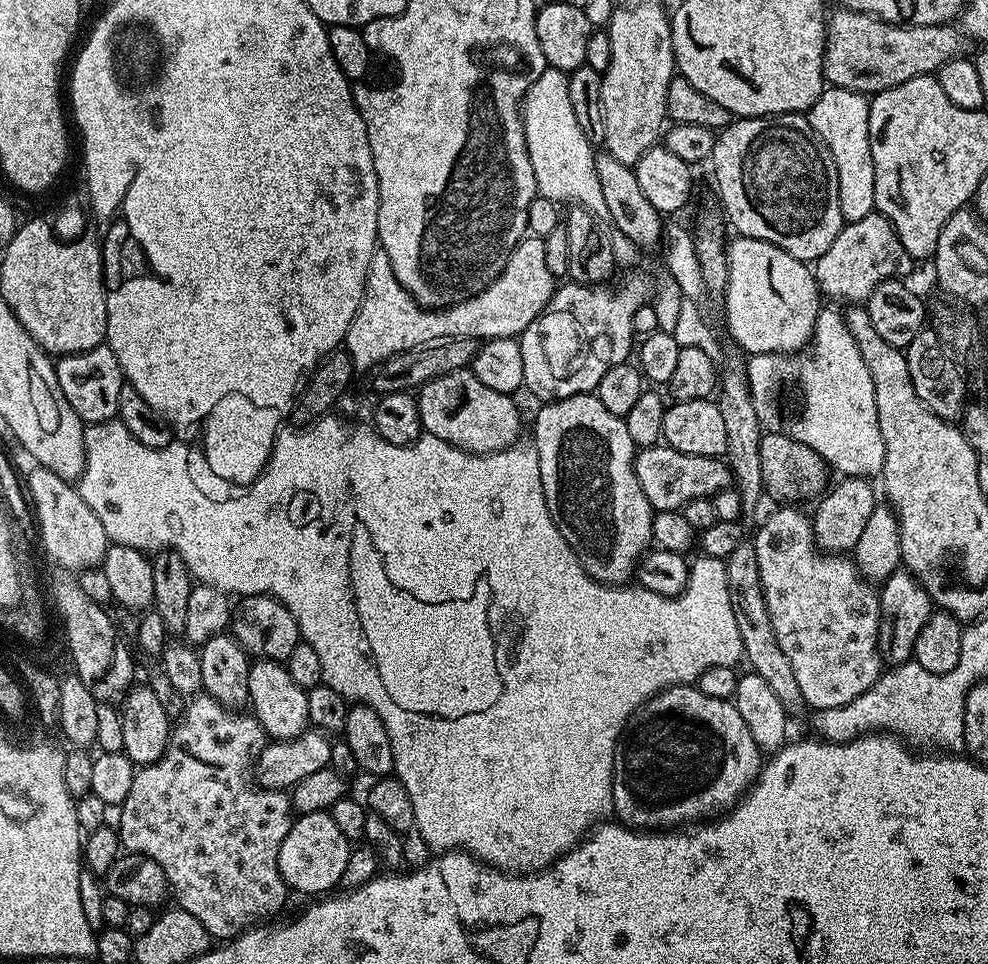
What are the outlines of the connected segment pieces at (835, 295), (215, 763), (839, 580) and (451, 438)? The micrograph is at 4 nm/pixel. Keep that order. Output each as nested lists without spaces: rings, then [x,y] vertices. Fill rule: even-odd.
[[[873,210],[866,218],[849,220],[834,238],[830,250],[814,261],[816,285],[821,293],[832,300],[841,300],[844,306],[859,305],[867,302],[870,294],[882,282],[907,277],[907,272],[914,267],[910,254],[898,242],[898,234],[892,223],[881,212]]]
[[[197,694],[187,701],[184,712],[179,720],[175,721],[172,738],[168,741],[168,748],[162,754],[162,758],[153,764],[143,765],[137,771],[134,783],[130,785],[130,794],[126,794],[126,802],[119,809],[118,831],[121,845],[129,853],[145,856],[158,862],[158,866],[162,866],[168,879],[171,895],[173,897],[176,895],[175,903],[190,914],[194,914],[194,918],[198,918],[198,922],[202,922],[202,926],[206,926],[209,937],[216,942],[235,940],[237,936],[247,932],[249,928],[267,921],[264,920],[267,916],[278,915],[283,910],[288,896],[290,897],[289,886],[278,870],[278,850],[282,850],[282,841],[286,839],[286,834],[292,825],[294,809],[287,791],[261,788],[254,779],[256,758],[263,751],[265,743],[264,727],[256,721],[255,716],[244,710],[233,710],[222,706],[210,695]]]
[[[780,506],[777,512],[768,516],[768,521],[756,532],[754,543],[756,545],[756,557],[758,558],[758,574],[762,582],[762,590],[766,598],[766,606],[770,618],[774,622],[774,634],[794,670],[794,678],[798,678],[798,690],[802,694],[804,704],[809,709],[833,708],[834,706],[846,706],[854,698],[858,698],[878,679],[882,671],[882,657],[880,655],[880,593],[873,581],[865,580],[857,570],[855,563],[847,555],[829,554],[816,544],[816,535],[812,533],[812,522],[809,513],[799,512],[796,506]]]
[[[460,368],[454,374],[442,374],[442,378],[426,382],[415,393],[415,398],[420,411],[421,429],[427,435],[442,438],[442,442],[450,442],[464,452],[477,452],[480,456],[487,456],[490,452],[506,450],[521,439],[520,408],[515,404],[515,399],[498,390],[490,390],[490,386],[478,382],[476,375],[468,368]]]

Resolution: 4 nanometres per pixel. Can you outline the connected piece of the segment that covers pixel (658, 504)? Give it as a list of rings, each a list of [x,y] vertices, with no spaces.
[[[663,442],[639,449],[635,466],[638,486],[642,486],[642,494],[646,494],[646,502],[650,502],[653,513],[681,511],[686,502],[711,498],[734,484],[727,459],[719,456],[682,454]]]

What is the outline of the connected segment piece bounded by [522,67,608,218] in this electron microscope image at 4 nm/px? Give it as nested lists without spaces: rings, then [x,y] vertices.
[[[545,68],[544,73],[526,90],[522,115],[526,134],[526,150],[530,154],[530,166],[534,166],[537,193],[564,206],[579,206],[590,210],[598,218],[607,217],[606,201],[602,198],[602,186],[598,182],[596,152],[592,141],[586,138],[586,134],[582,134],[582,126],[578,126],[574,105],[570,103],[570,86],[567,75],[556,68]]]

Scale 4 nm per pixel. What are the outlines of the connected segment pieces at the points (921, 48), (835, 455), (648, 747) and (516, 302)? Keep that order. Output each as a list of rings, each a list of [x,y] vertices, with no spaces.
[[[843,6],[826,20],[824,78],[831,87],[865,94],[890,90],[918,75],[933,75],[954,57],[969,55],[971,37],[952,24],[888,24]]]
[[[843,315],[817,322],[811,343],[799,353],[798,359],[796,380],[804,401],[800,404],[800,417],[790,428],[791,436],[810,446],[841,477],[879,477],[884,471],[886,446],[878,426],[878,406],[874,406],[874,382],[870,382],[870,370],[862,362],[858,342],[854,342],[854,334],[850,334]]]
[[[676,684],[672,688],[662,690],[657,696],[647,700],[634,715],[629,718],[628,725],[616,746],[614,754],[614,774],[612,775],[612,807],[614,816],[619,823],[627,824],[629,828],[637,830],[676,830],[681,826],[691,826],[697,822],[707,821],[709,818],[719,817],[733,809],[740,802],[740,797],[756,783],[762,767],[762,753],[754,742],[746,722],[742,722],[742,714],[738,714],[732,700],[709,698],[691,684]]]
[[[528,234],[512,248],[506,266],[496,281],[477,296],[448,308],[427,309],[405,290],[402,282],[398,282],[390,266],[390,258],[383,250],[378,250],[370,258],[362,302],[354,314],[354,322],[350,322],[350,330],[344,336],[343,347],[352,358],[353,369],[357,373],[367,373],[396,352],[422,346],[422,342],[437,338],[470,338],[477,342],[507,336],[516,338],[544,312],[557,287],[557,277],[553,276],[550,266],[546,266],[543,239]]]

